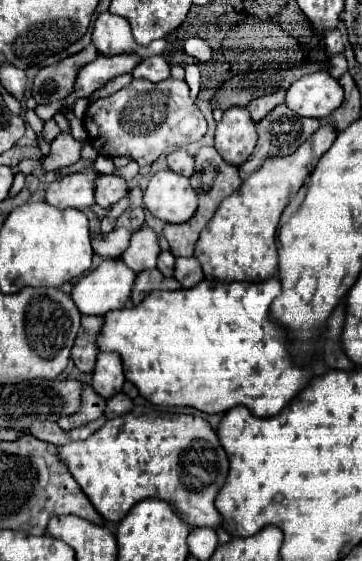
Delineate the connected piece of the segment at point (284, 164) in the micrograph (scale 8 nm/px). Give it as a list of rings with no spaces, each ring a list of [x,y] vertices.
[[[320,125],[312,137],[308,137],[292,155],[270,157],[254,171],[236,193],[226,197],[206,229],[200,233],[194,257],[200,261],[204,277],[210,281],[266,281],[278,269],[276,229],[280,215],[288,201],[300,191],[304,181],[314,171],[320,157],[332,147],[336,129]]]

